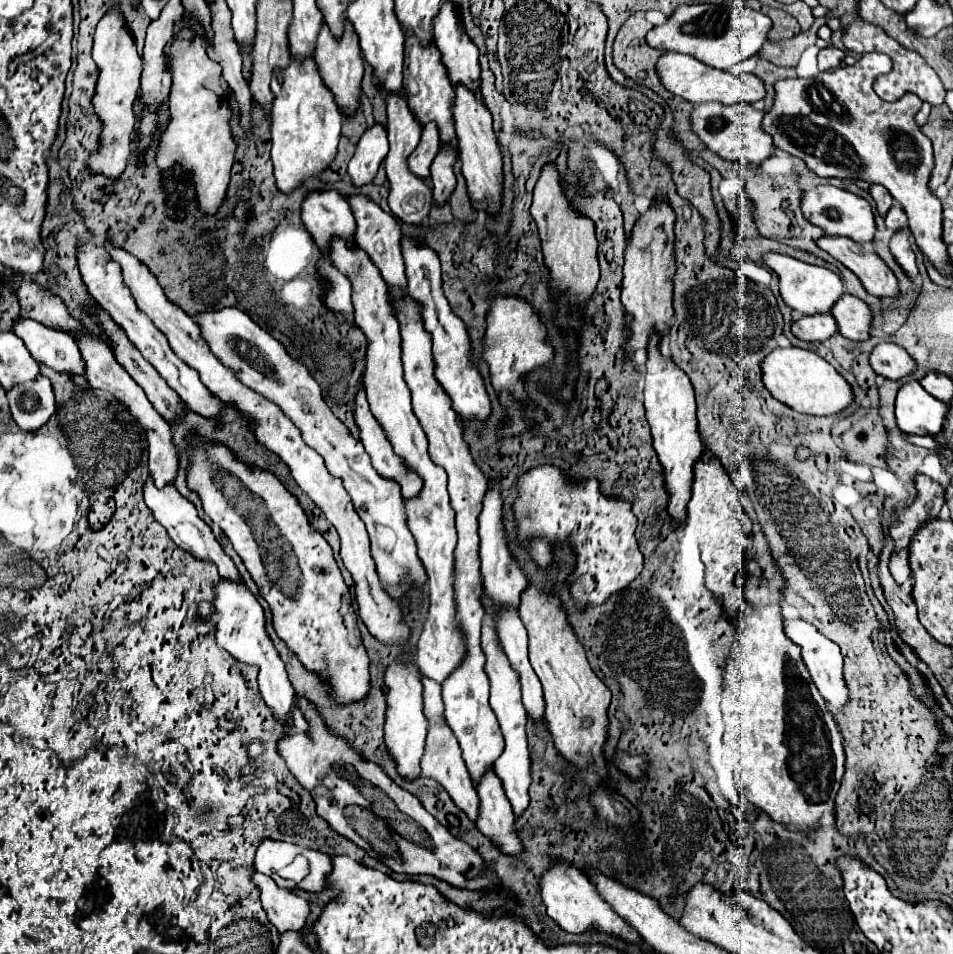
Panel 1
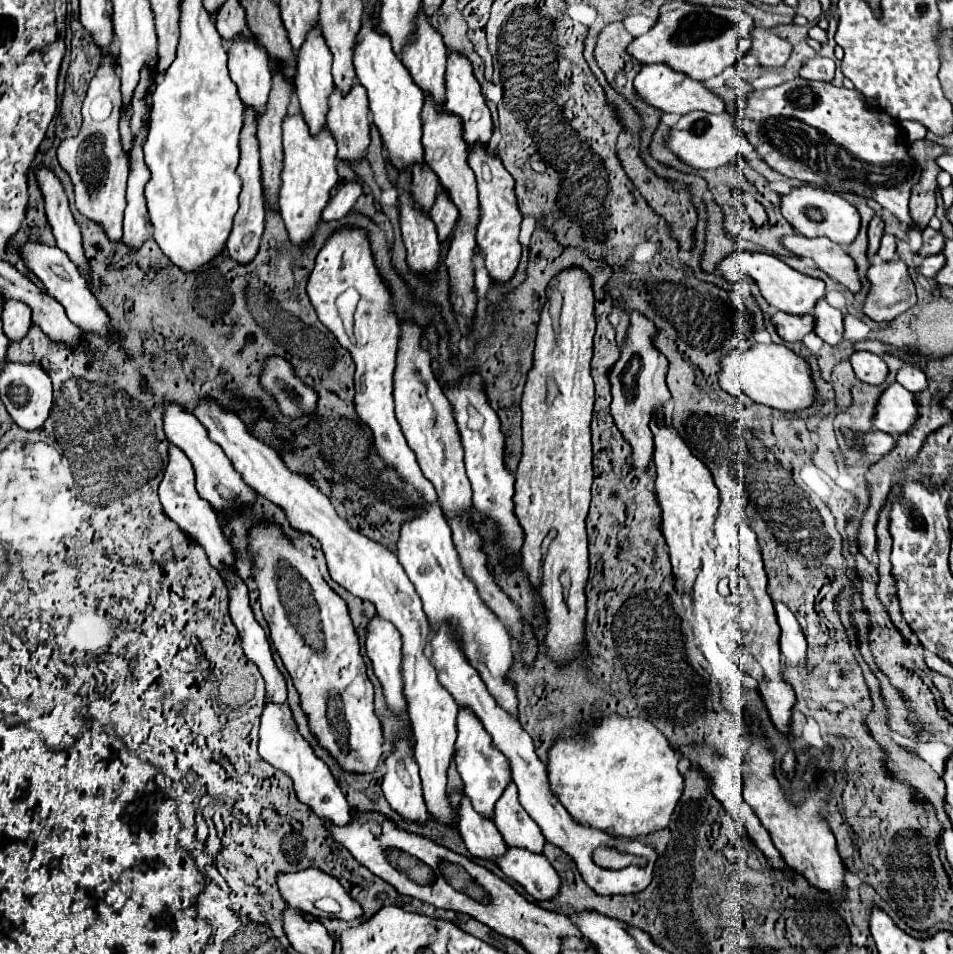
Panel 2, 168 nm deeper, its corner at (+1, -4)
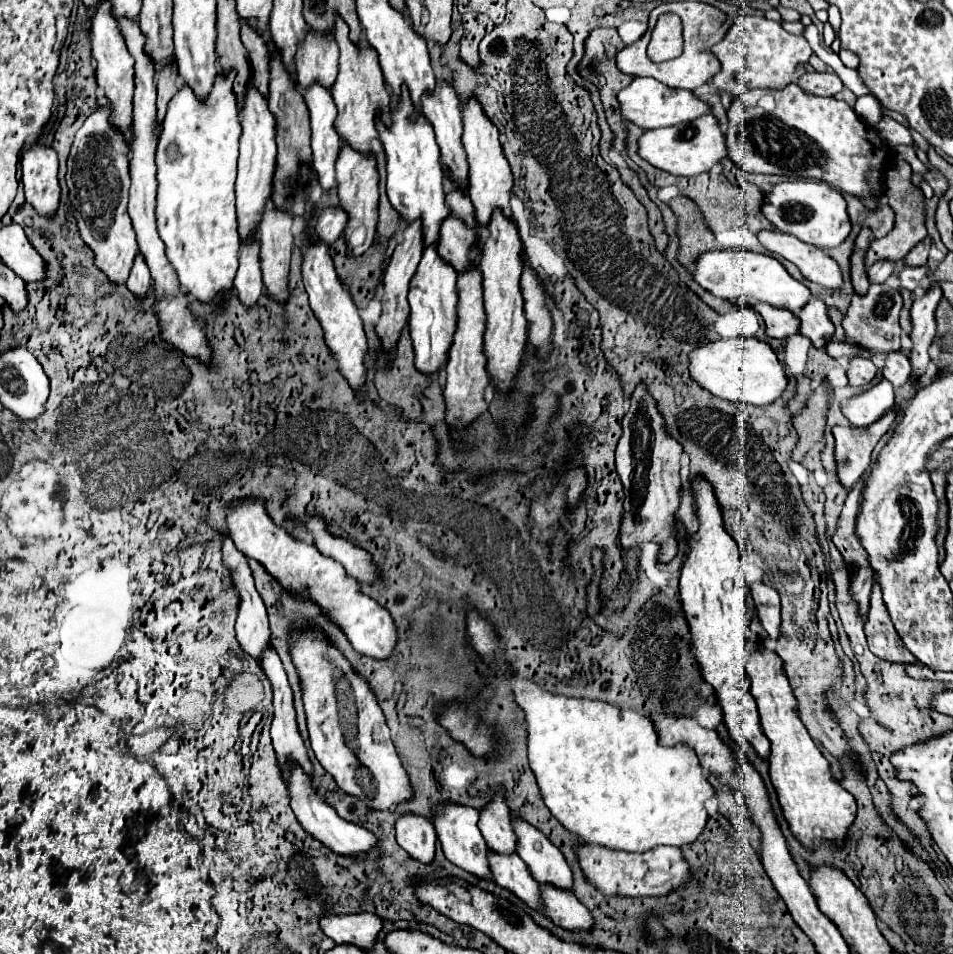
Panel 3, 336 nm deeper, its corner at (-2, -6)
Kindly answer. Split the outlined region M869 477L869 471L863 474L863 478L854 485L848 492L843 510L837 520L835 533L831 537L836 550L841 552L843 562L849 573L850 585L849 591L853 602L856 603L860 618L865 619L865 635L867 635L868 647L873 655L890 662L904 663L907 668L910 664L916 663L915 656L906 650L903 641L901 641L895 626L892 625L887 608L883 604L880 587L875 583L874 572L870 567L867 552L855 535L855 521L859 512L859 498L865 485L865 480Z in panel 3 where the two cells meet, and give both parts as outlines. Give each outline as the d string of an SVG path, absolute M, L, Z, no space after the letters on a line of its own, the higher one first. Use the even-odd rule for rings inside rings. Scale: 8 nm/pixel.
M869 471L863 474L863 478L854 485L848 492L843 510L837 520L837 527L835 533L831 537L833 545L836 550L841 552L843 562L847 572L849 573L850 585L849 591L853 602L856 603L860 618L867 618L867 613L870 609L870 598L872 595L872 587L875 583L874 572L870 567L867 552L863 549L862 544L855 535L855 521L857 513L859 512L859 498L861 498L861 491L865 485L865 480L869 477Z
M874 583L870 598L870 609L865 618L865 635L873 655L890 662L904 663L907 668L916 663L915 656L906 650L895 626L892 625L887 608L883 604L878 584Z

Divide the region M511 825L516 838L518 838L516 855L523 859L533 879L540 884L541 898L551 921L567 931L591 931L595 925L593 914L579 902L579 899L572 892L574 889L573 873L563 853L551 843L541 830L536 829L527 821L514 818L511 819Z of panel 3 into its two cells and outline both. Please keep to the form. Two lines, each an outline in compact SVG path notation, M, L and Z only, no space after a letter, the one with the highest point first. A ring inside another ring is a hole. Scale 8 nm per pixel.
M521 818L511 819L518 844L516 855L527 865L533 879L540 885L551 885L573 891L573 873L563 853L541 830Z
M540 885L540 894L551 921L567 931L591 931L595 925L593 914L579 902L573 892L551 885Z

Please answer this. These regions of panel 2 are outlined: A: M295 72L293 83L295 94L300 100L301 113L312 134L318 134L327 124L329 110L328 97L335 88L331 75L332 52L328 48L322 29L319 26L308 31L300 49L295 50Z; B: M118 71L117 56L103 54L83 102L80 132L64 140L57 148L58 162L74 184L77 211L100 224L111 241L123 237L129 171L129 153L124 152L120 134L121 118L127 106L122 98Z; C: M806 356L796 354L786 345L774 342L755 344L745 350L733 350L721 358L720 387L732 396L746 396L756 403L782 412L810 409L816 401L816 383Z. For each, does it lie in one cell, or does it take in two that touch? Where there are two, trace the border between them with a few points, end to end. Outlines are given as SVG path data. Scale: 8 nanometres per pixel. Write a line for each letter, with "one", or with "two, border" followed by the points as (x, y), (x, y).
A: one
B: one
C: one

